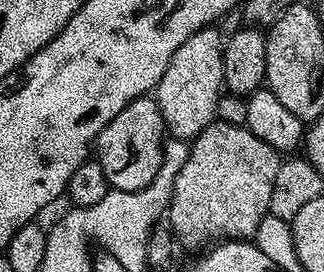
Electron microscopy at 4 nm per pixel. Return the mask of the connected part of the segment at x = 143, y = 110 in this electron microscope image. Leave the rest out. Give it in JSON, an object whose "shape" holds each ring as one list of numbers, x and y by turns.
{"shape":[[145,95,129,102,97,138,97,159,108,185,116,192,136,192,149,186,163,165,164,143,163,119,154,98]]}

